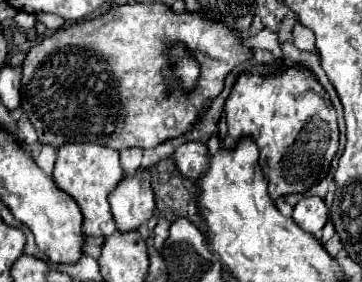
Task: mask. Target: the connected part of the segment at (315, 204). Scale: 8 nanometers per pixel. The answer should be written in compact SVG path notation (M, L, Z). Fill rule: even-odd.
M308 197L308 199L298 201L292 217L304 231L318 233L328 221L328 209L320 197Z

